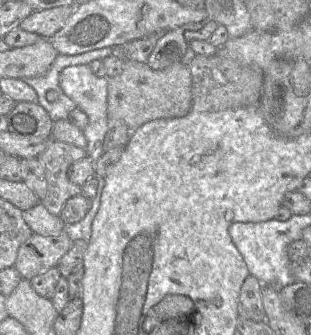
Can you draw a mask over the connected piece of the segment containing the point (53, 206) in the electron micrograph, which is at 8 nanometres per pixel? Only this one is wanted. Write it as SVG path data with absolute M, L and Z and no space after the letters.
M50 139L46 149L38 156L47 181L47 192L40 202L51 214L59 216L66 201L82 193L82 188L68 179L67 170L85 156L85 149L54 139Z

